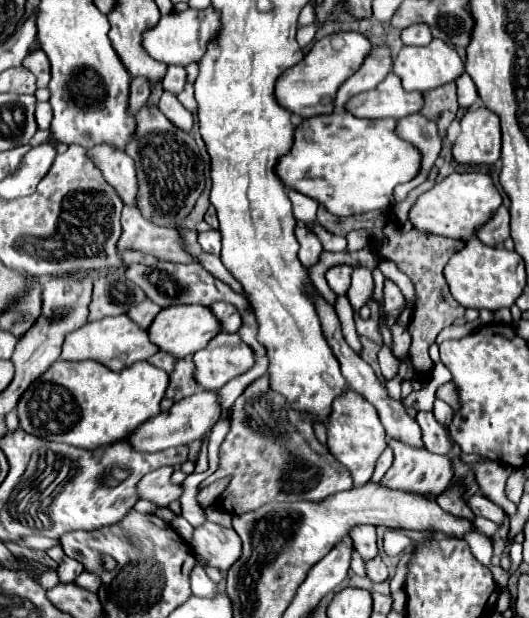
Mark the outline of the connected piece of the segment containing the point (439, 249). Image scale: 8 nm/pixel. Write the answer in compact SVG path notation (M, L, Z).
M319 205L317 221L327 231L331 231L333 235L341 235L341 237L345 237L351 229L363 227L375 239L377 255L381 255L383 259L395 261L397 267L411 277L411 281L415 283L415 291L417 291L417 307L413 309L413 321L409 325L409 333L413 337L409 355L411 355L411 361L413 361L413 367L417 373L429 373L433 369L433 363L427 355L431 343L435 343L435 337L441 333L443 327L451 325L457 317L463 317L463 313L465 313L465 307L461 307L451 297L447 281L443 277L443 267L447 265L447 261L451 259L453 253L463 249L465 241L417 233L415 229L401 233L399 225L393 223L393 217L389 213L365 213L365 215L355 215L355 217L335 217L323 205Z

